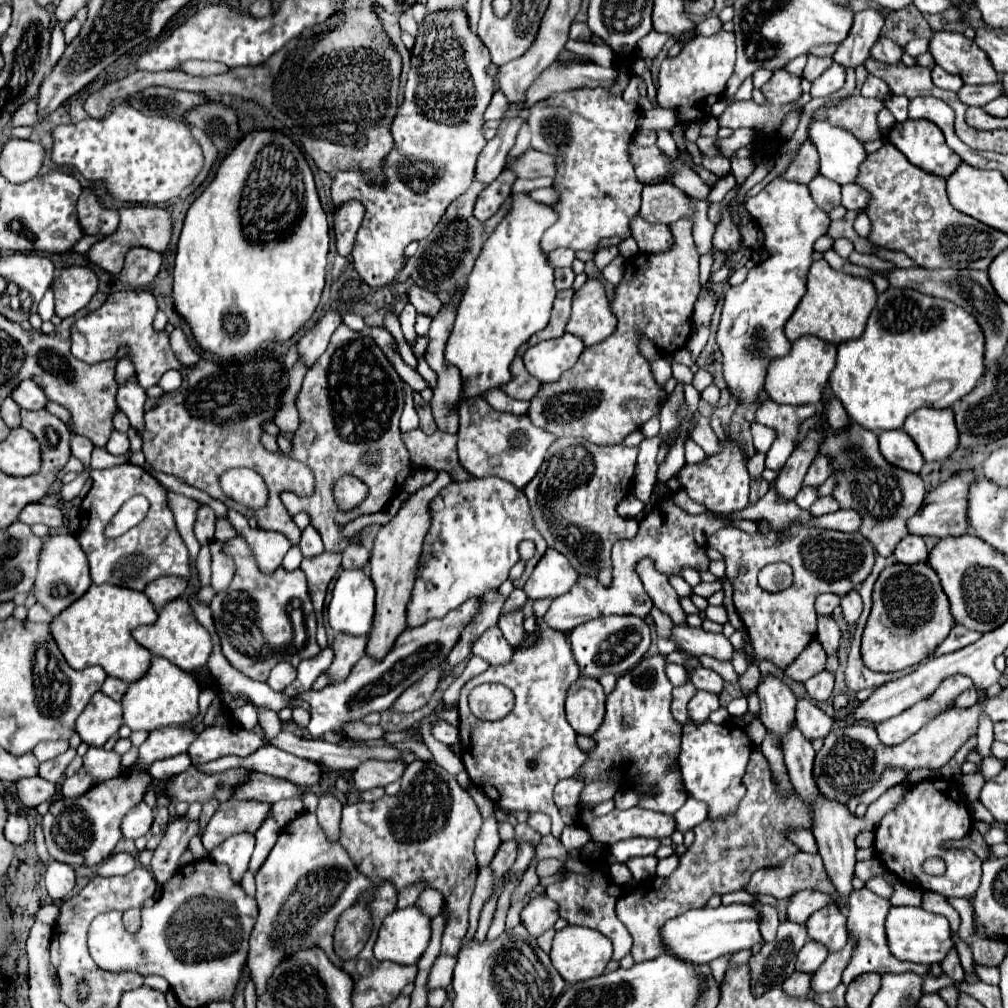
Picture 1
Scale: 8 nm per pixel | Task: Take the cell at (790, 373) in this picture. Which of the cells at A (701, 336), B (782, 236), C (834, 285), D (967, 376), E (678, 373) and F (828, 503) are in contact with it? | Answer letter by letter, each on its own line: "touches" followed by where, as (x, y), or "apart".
A: apart
B: touches (770, 360)
C: touches (816, 337)
D: touches (834, 367)
E: apart
F: apart

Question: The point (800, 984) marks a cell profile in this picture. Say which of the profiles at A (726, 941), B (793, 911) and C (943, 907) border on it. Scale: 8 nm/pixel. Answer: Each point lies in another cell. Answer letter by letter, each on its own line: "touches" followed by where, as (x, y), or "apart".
A: apart
B: apart
C: apart

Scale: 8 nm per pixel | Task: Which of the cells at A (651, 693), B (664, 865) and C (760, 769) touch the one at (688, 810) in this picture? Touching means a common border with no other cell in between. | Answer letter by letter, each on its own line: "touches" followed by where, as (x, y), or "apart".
A: touches (681, 807)
B: apart
C: touches (698, 824)

